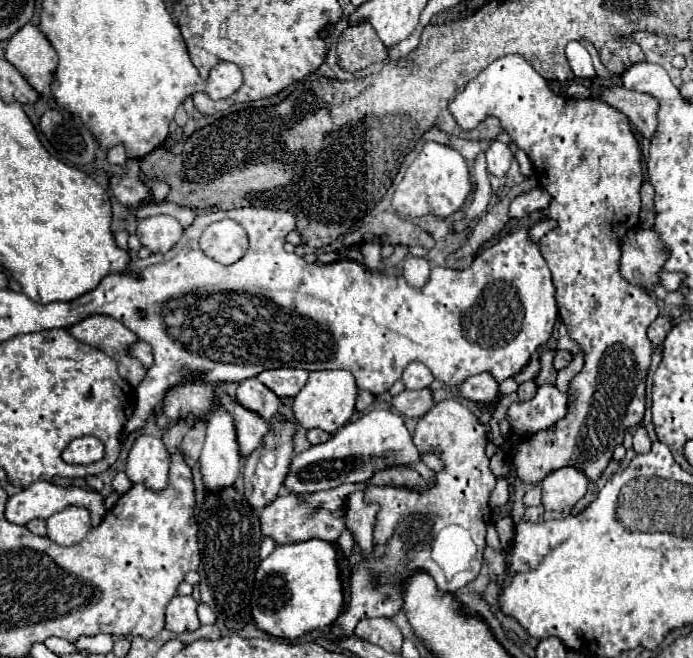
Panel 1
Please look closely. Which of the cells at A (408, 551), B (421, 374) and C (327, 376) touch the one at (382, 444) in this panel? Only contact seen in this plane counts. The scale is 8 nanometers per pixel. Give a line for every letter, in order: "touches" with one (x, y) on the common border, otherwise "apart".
A: touches (414, 445)
B: apart
C: touches (340, 427)

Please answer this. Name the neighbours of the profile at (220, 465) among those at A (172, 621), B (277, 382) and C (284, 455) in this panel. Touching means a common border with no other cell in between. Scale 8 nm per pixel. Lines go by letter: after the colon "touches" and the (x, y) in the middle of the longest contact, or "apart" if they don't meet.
A: apart
B: apart
C: touches (241, 467)

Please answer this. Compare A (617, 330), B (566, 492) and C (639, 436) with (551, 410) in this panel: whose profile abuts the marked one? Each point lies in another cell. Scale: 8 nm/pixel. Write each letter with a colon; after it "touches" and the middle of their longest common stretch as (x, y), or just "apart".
A: touches (567, 410)
B: apart
C: apart

